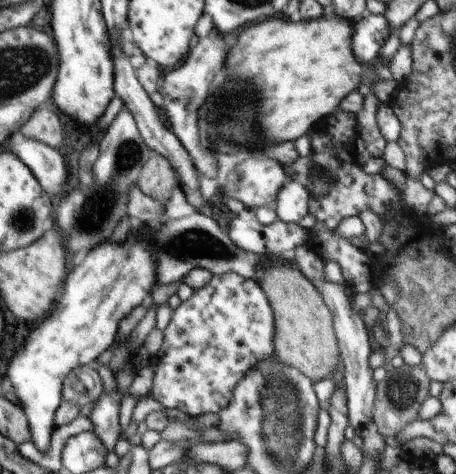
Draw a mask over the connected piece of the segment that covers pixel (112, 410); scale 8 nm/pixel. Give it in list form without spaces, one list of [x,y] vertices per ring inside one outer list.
[[[119,389],[118,392],[110,392],[110,394],[102,393],[89,415],[90,422],[94,426],[94,434],[109,452],[114,451],[116,440],[120,438],[120,432],[122,432],[120,400],[122,400],[122,392]]]

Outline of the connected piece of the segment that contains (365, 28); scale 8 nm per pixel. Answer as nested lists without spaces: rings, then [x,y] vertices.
[[[384,15],[366,16],[354,23],[352,34],[352,52],[358,62],[369,65],[382,48],[382,44],[390,36],[390,20]]]

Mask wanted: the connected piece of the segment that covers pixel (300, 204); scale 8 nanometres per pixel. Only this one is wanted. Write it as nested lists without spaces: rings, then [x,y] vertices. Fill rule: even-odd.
[[[289,178],[276,196],[277,218],[298,224],[308,214],[309,190],[298,179]]]

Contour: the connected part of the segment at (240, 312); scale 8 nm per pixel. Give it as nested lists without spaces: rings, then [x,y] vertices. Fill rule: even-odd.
[[[236,273],[214,275],[210,284],[195,290],[173,310],[171,322],[163,330],[162,347],[151,358],[154,377],[150,394],[164,408],[181,410],[190,416],[218,414],[232,402],[236,385],[244,380],[247,372],[274,354],[274,314],[264,290],[257,281]]]

